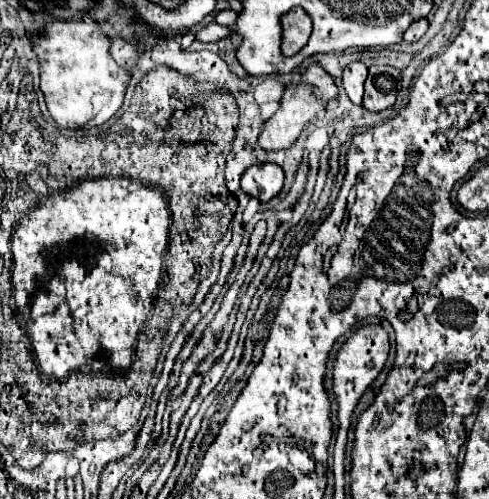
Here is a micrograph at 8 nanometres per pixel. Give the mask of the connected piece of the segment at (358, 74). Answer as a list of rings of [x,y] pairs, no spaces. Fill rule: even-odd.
[[[351,62],[343,68],[343,88],[353,104],[361,104],[365,78],[367,78],[367,66],[363,62]]]

